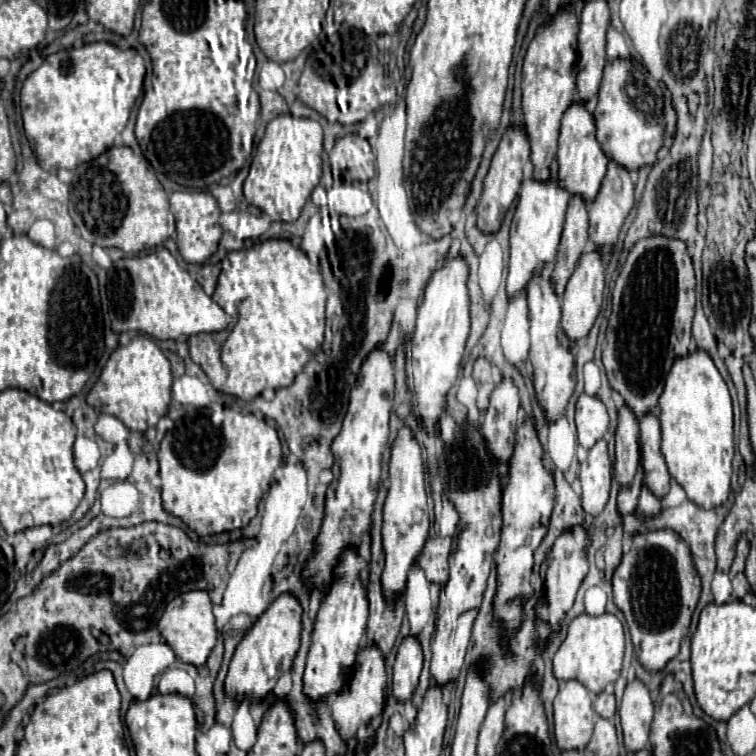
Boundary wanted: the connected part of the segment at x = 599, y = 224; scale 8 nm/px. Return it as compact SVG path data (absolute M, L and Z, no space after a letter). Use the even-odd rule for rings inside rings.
M610 160L608 172L604 176L604 182L600 186L600 192L596 194L594 200L588 202L588 214L590 214L590 240L602 250L606 244L614 244L618 238L618 232L628 216L628 212L634 206L634 182L630 178L630 172Z

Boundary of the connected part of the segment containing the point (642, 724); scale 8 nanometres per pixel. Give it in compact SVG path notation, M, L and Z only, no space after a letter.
M634 678L632 682L628 682L618 714L622 722L624 746L628 748L628 752L638 752L642 748L648 748L654 704L650 698L650 690L642 680Z

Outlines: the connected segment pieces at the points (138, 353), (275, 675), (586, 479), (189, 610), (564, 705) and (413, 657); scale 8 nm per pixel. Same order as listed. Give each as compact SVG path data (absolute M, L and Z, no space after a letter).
M138 334L126 346L118 346L110 354L98 382L88 392L86 402L102 414L112 414L120 418L132 432L144 432L148 426L156 426L158 420L166 414L170 392L172 372L168 358L150 336Z
M280 594L268 606L268 610L260 618L256 618L256 622L246 630L246 634L238 642L224 682L226 692L234 698L244 696L264 698L266 694L270 694L278 678L292 666L292 660L300 648L300 632L302 632L300 602L292 594Z
M598 440L588 452L588 466L580 468L582 482L582 508L596 516L604 510L612 482L612 462L604 440Z
M190 590L184 592L180 596L176 596L164 610L160 622L158 622L158 630L162 634L162 638L168 642L168 646L176 652L176 658L194 666L202 666L208 658L208 654L212 652L214 644L216 644L216 624L214 624L214 614L212 614L212 600L208 596L208 592L204 590Z
M578 680L560 682L560 692L554 700L554 734L560 750L584 750L592 738L594 728L594 708L592 696L584 684Z
M406 636L398 648L394 662L394 686L392 692L400 702L408 702L414 688L418 686L418 676L422 670L422 648L416 636Z

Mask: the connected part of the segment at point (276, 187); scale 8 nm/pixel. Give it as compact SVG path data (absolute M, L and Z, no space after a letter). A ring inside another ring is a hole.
M280 114L268 122L266 134L256 148L250 174L244 180L244 198L248 204L260 208L266 216L270 216L270 220L296 222L312 190L318 186L320 176L322 176L322 126L310 118L296 118L292 114Z

